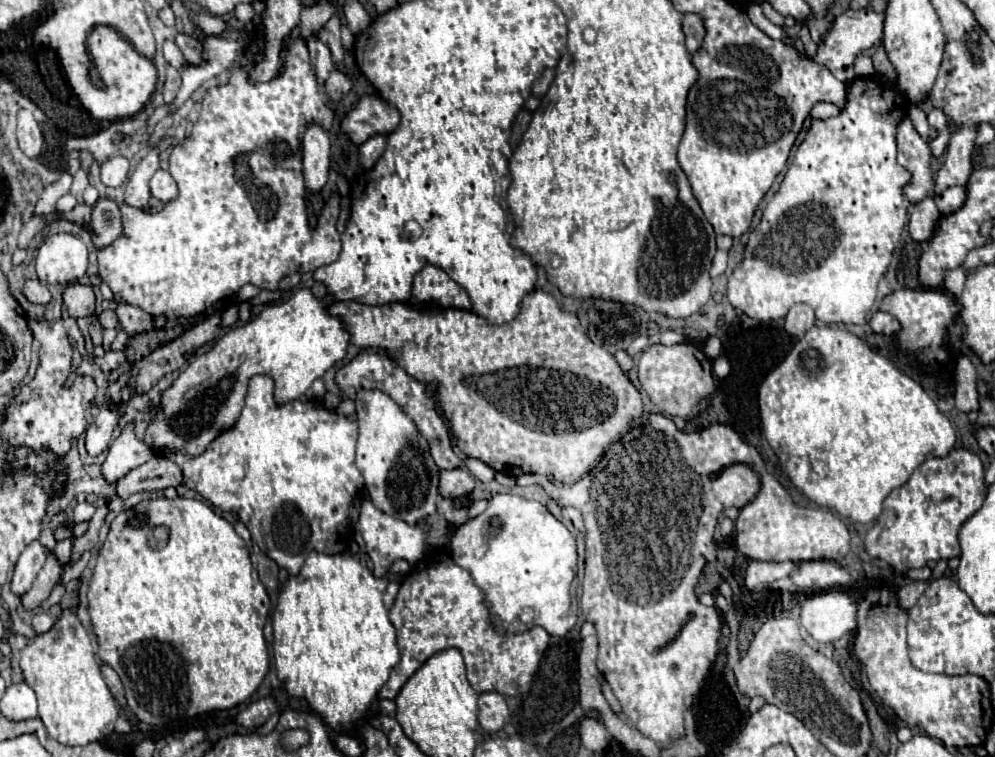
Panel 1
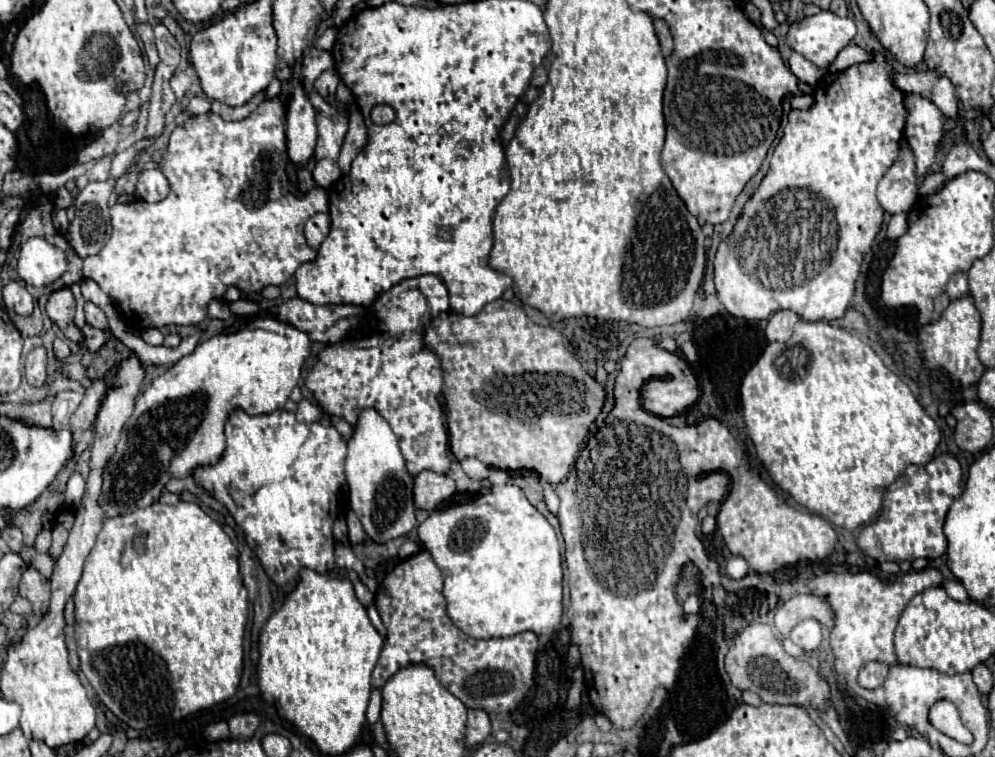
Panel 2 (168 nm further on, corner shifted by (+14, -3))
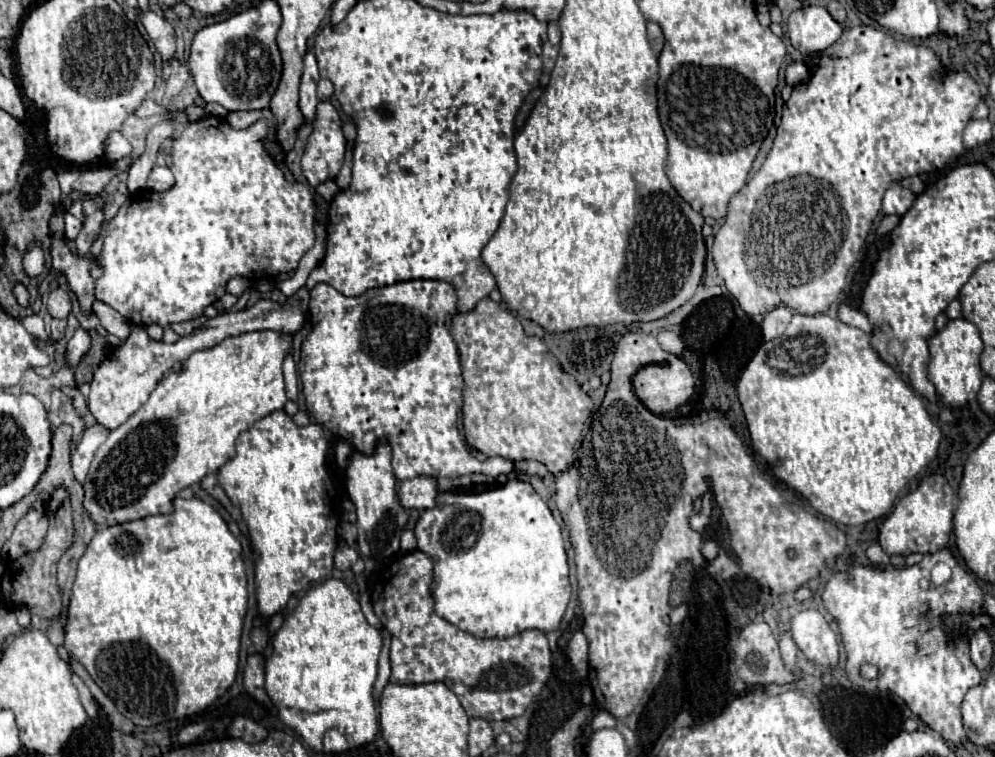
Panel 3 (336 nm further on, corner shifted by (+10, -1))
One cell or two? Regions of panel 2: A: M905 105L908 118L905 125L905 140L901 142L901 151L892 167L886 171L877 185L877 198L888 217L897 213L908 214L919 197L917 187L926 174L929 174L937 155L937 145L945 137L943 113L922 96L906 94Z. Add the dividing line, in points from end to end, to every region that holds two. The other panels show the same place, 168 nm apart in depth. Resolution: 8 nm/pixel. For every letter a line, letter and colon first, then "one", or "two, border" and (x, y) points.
A: two, border (905, 140), (913, 154), (914, 172), (919, 181)

